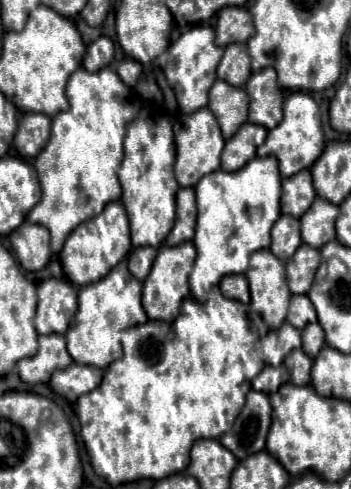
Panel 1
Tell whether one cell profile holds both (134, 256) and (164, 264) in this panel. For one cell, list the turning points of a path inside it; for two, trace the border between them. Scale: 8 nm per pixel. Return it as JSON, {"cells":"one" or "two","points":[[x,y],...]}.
{"cells":"two","points":[[143,281],[148,277],[149,271],[152,269],[153,259],[156,259],[157,251]]}

